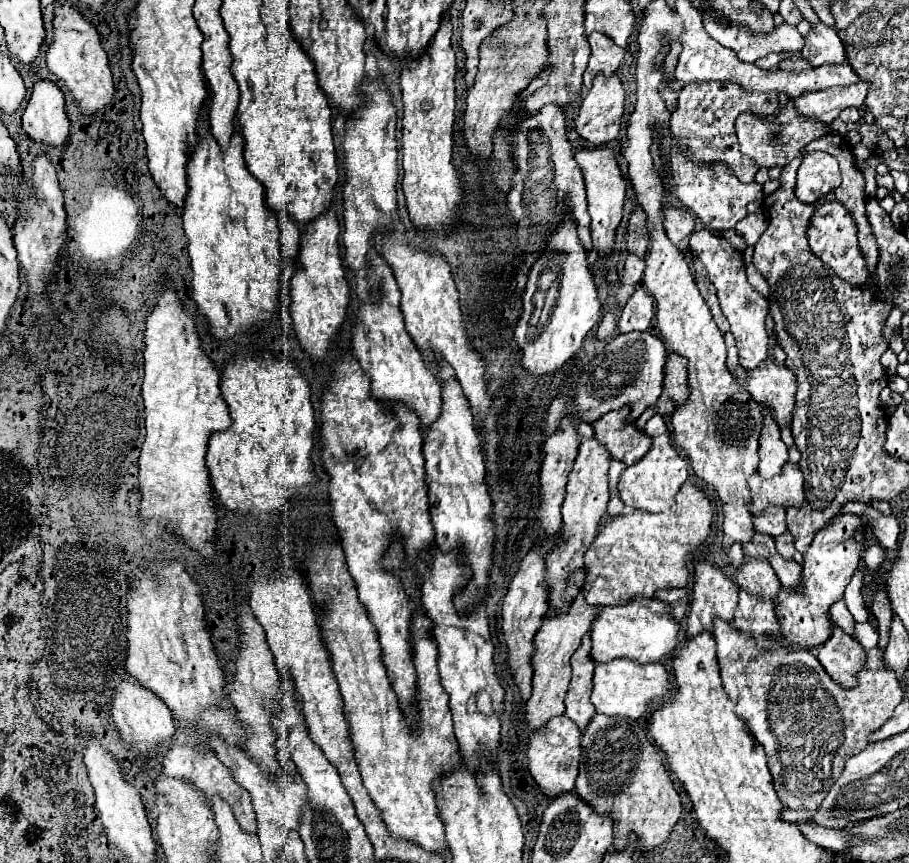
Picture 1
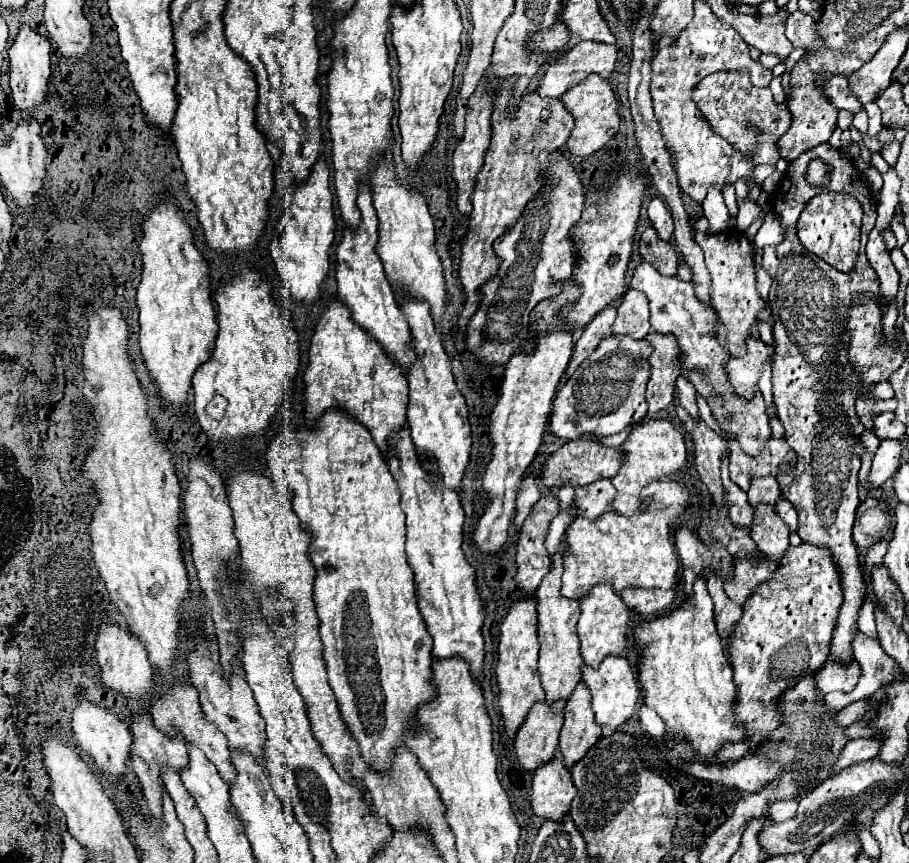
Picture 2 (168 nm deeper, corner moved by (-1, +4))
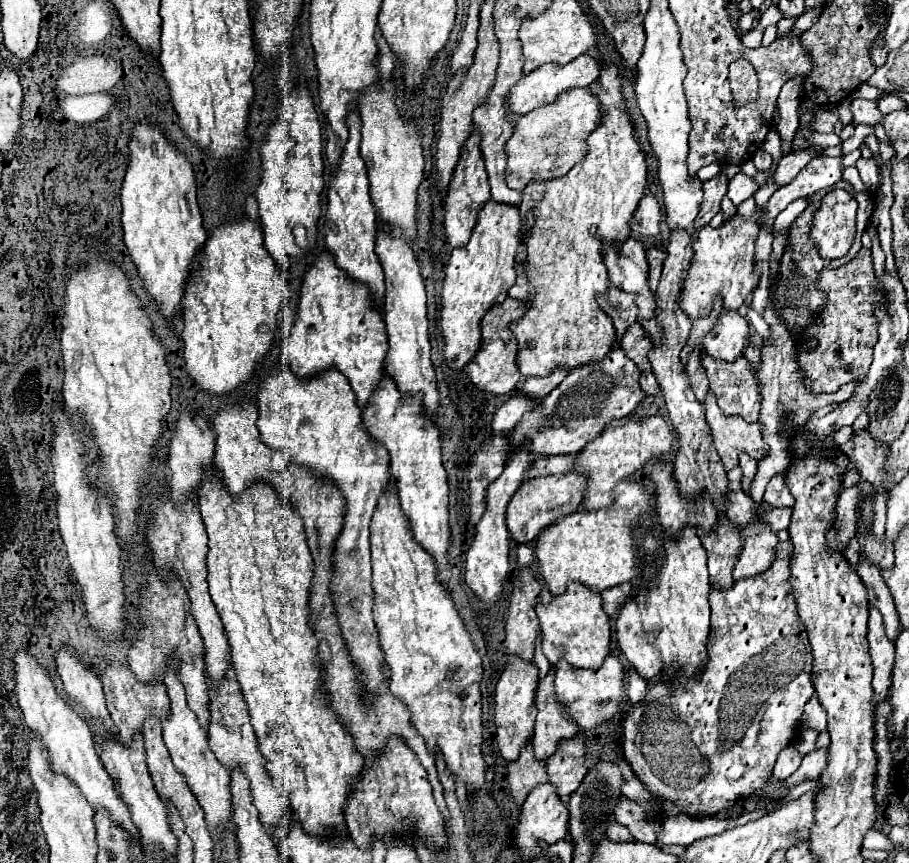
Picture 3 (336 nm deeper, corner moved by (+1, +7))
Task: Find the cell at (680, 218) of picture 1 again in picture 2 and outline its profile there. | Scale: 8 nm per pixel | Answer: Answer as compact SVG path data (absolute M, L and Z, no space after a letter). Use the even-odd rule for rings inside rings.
M654 198L648 204L648 220L650 220L650 226L658 232L658 236L662 240L668 242L672 238L672 232L674 232L672 216L670 216L670 210L666 208L666 204L660 198Z

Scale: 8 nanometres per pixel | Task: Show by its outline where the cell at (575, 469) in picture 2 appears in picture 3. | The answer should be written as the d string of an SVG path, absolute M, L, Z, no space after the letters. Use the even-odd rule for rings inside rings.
M572 471L562 475L544 475L522 483L522 487L516 491L506 511L506 525L512 539L518 543L530 543L544 527L548 527L550 523L554 523L564 515L574 513L584 497L586 483L588 483L586 475L572 473Z

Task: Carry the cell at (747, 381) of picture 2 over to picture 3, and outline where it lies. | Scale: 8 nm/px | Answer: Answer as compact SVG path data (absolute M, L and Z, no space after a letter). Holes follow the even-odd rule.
M720 315L702 345L716 361L734 363L744 355L744 343L750 337L748 321L740 315Z

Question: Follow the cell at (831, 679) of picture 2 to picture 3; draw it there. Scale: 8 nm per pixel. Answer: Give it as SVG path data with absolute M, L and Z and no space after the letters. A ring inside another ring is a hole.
M816 695L806 703L806 707L804 707L804 717L806 717L806 721L810 723L810 729L826 731L826 713L822 711L822 705L818 703L818 697L816 697Z

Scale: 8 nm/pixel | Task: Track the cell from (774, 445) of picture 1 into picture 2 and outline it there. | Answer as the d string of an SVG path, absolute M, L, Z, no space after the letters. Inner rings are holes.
M640 262L634 270L632 288L638 288L646 294L650 302L650 324L654 332L670 332L676 336L682 352L682 368L688 370L688 380L694 384L696 392L704 398L708 398L708 404L712 408L712 414L716 414L720 426L726 430L728 436L734 434L738 444L744 448L746 454L758 454L760 448L768 442L772 436L768 426L768 416L764 408L764 398L756 390L752 398L738 396L734 388L728 384L724 362L728 362L730 354L724 350L724 346L716 340L714 326L716 326L716 312L712 308L704 308L702 302L698 302L694 288L690 282L680 282L678 278L666 278L654 270L652 264Z

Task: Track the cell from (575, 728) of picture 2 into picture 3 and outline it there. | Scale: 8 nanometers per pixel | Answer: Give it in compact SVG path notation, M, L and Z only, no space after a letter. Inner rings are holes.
M578 731L578 735L572 739L560 741L556 753L546 759L546 771L550 781L558 787L558 795L562 795L562 799L568 799L568 795L578 789L582 777L588 771L584 763L586 739L582 731Z

